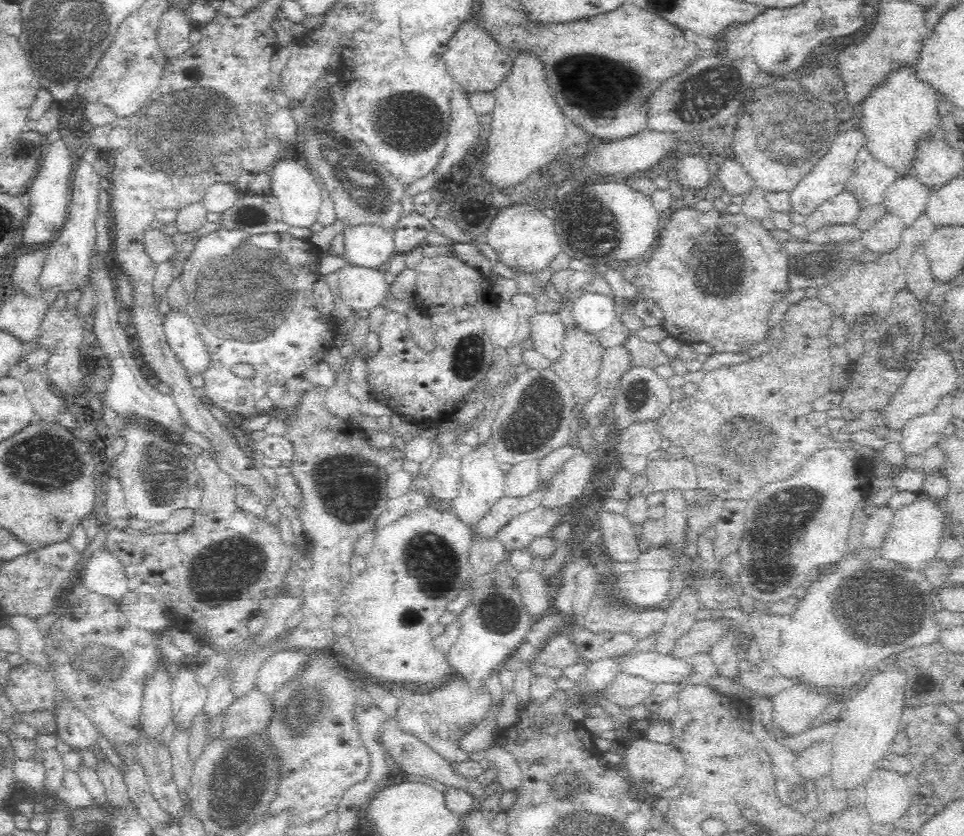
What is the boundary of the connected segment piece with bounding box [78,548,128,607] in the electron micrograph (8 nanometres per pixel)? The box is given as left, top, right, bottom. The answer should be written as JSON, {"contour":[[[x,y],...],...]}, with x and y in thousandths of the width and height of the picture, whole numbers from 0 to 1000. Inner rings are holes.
{"contour":[[[104,656],[96,660],[93,671],[86,678],[81,695],[93,709],[112,714],[112,719],[116,719],[116,724],[120,726],[124,725],[129,712],[133,709],[131,693],[122,669],[104,659]]]}

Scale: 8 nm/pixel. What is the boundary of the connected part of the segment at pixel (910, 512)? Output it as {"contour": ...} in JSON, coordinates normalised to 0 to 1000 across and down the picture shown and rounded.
{"contour":[[[950,596],[936,612],[927,612],[923,644],[917,648],[915,665],[919,670],[927,670],[938,675],[942,682],[954,682],[963,670],[967,670],[973,660],[979,634],[979,612],[975,600],[969,596]]]}

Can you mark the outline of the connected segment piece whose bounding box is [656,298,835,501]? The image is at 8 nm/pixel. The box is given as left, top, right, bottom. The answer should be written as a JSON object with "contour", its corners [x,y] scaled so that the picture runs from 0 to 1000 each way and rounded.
{"contour":[[[846,356],[830,359],[815,376],[817,407],[809,416],[784,428],[784,433],[746,439],[734,444],[732,452],[724,459],[722,471],[707,481],[697,483],[689,498],[683,502],[683,519],[695,531],[705,533],[712,548],[722,557],[722,584],[732,586],[749,598],[778,598],[790,581],[805,574],[815,574],[846,538],[865,531],[861,522],[849,519],[846,511],[840,510],[838,495],[844,490],[842,481],[863,467],[865,433],[861,428],[861,392],[863,376],[857,362]]]}

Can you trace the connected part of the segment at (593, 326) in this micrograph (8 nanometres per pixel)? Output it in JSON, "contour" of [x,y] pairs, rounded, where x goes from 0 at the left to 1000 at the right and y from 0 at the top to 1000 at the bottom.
{"contour":[[[610,349],[593,364],[592,373],[595,383],[600,385],[599,392],[620,397],[637,384],[637,370],[643,370],[643,366],[635,366],[635,361],[629,359],[624,352]]]}

